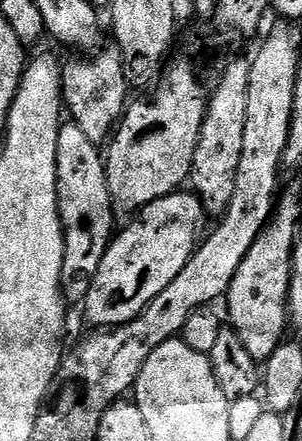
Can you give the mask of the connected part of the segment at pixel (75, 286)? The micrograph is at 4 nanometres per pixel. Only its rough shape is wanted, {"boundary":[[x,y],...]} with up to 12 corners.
{"boundary":[[60,123],[57,202],[67,237],[63,291],[87,296],[111,245],[104,153]]}

